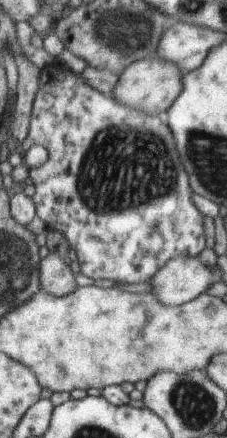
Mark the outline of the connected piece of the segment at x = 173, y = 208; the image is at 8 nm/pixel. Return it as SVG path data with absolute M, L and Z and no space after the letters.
M53 63L41 69L28 136L21 142L25 151L34 145L41 145L48 152L46 162L39 168L28 168L27 174L36 188L33 199L38 218L44 220L48 230L58 230L68 240L84 276L109 280L111 284L146 284L168 260L198 257L205 248L205 215L192 202L188 174L176 150L172 130L163 117L132 110L111 93L88 88L80 74L60 70Z

